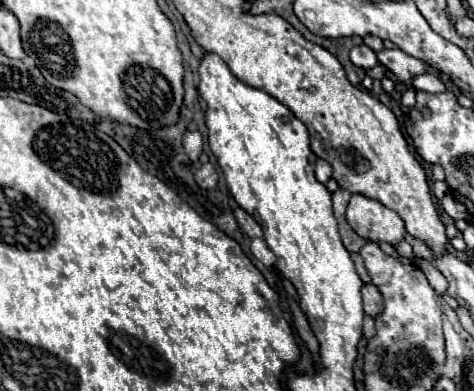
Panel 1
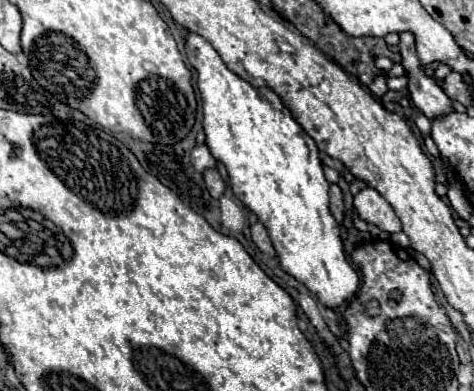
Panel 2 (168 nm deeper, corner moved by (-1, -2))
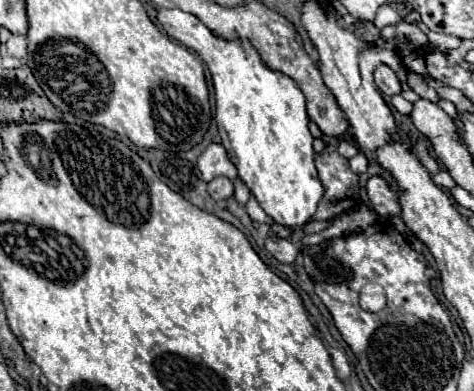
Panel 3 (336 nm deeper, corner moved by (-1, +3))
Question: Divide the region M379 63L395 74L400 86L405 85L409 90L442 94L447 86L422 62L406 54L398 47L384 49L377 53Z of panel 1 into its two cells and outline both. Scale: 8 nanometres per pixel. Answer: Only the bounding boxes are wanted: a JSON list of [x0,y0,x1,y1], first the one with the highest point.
[[377,47,430,91],[412,70,447,94]]

